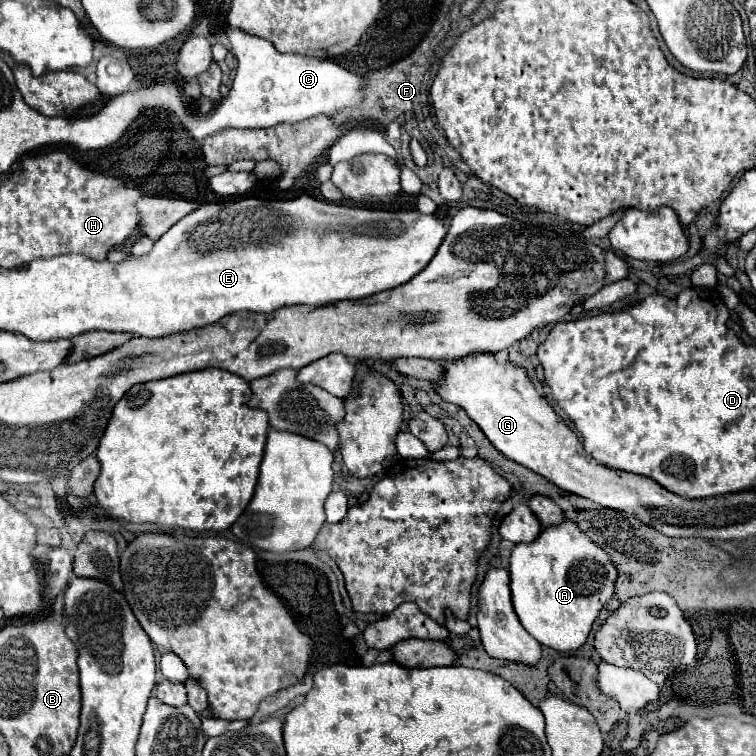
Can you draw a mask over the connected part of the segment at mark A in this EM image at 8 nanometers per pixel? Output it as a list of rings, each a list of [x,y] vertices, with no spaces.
[[[565,516],[561,524],[543,526],[537,540],[515,544],[509,576],[513,608],[523,628],[543,646],[569,652],[585,644],[591,624],[615,594],[619,572],[611,556],[581,532],[577,520]]]

